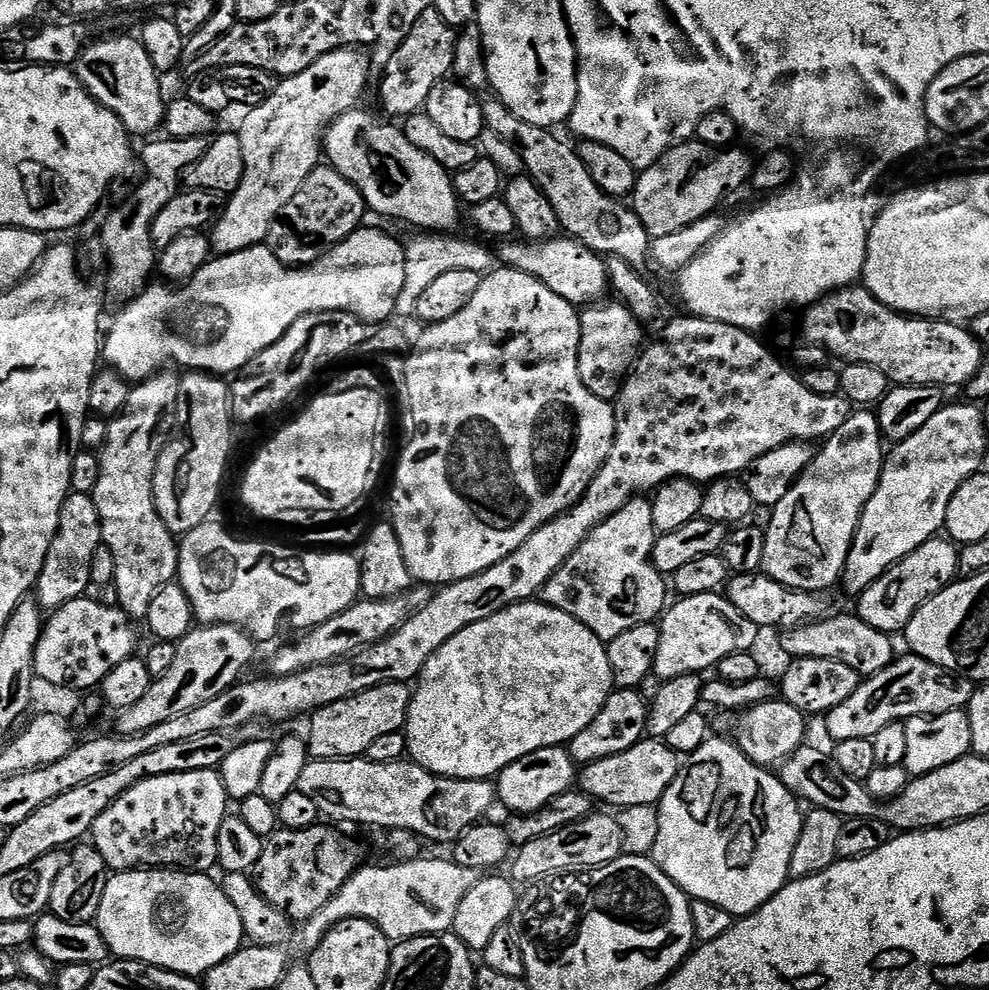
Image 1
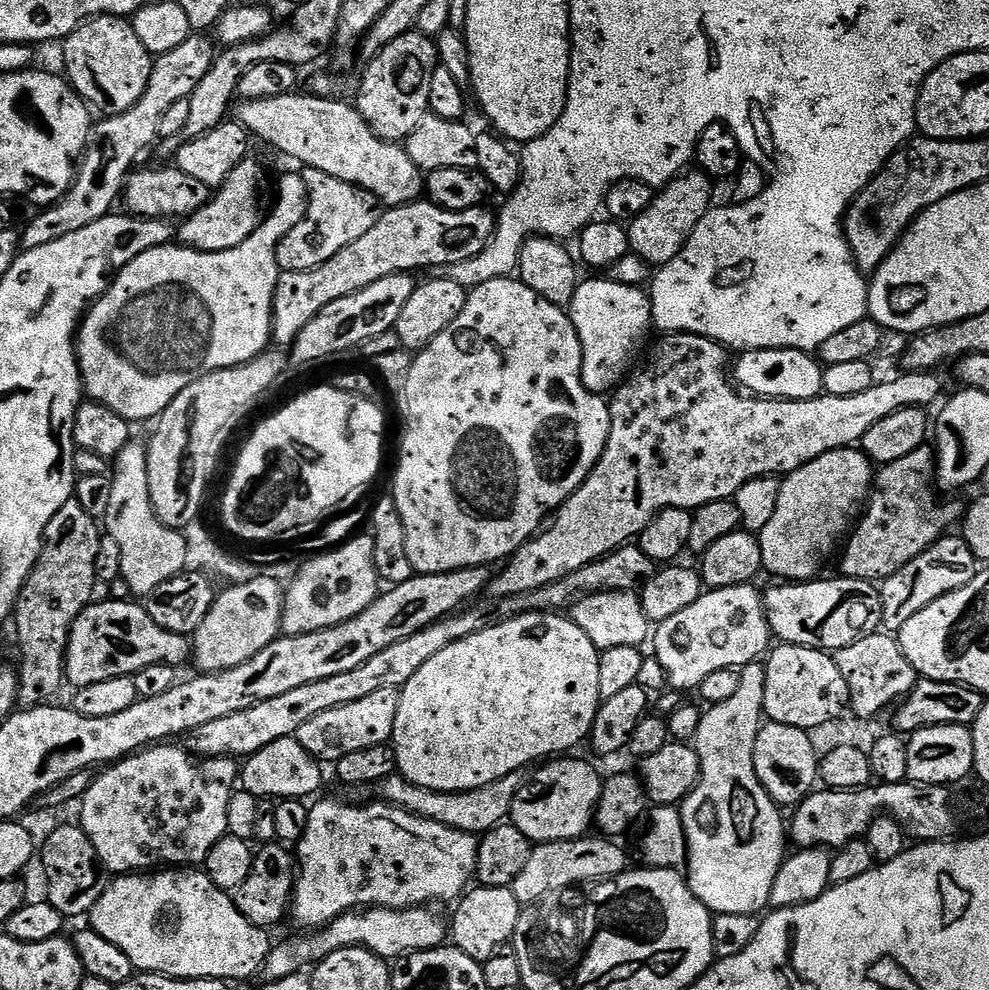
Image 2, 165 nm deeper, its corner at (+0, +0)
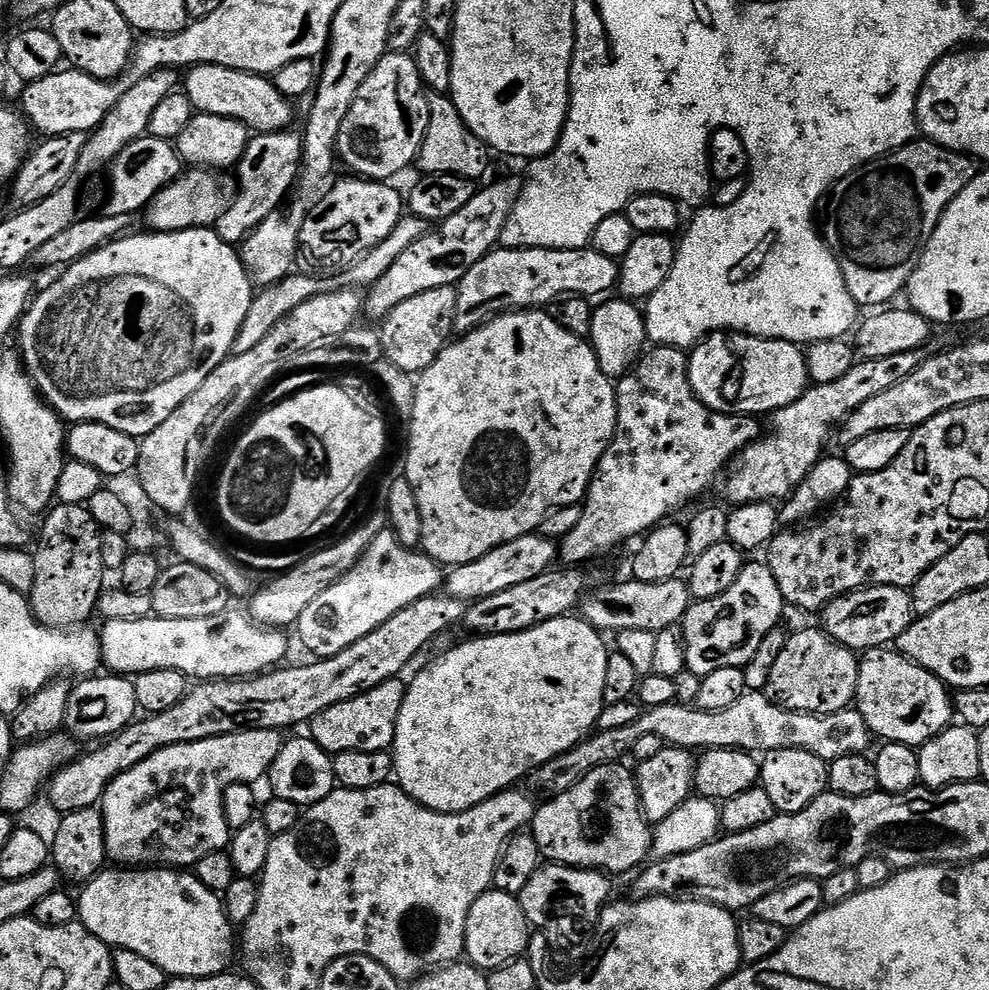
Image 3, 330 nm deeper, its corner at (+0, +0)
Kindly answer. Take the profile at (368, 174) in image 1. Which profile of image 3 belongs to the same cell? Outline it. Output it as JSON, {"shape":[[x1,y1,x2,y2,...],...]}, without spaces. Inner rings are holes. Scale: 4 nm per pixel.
{"shape":[[198,64,187,69,182,80,182,91,197,113,205,116,234,118,245,124,253,133,283,132,292,120,289,97,276,89,271,79,255,72,239,72,217,64]]}

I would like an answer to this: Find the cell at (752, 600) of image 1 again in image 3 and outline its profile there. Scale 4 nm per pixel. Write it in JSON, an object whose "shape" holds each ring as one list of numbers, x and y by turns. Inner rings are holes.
{"shape":[[869,586,831,600,822,609,823,616,822,630,831,640,836,640,857,654,863,654,871,648,887,648,899,641,900,635,911,626,914,619,912,594,902,588]]}

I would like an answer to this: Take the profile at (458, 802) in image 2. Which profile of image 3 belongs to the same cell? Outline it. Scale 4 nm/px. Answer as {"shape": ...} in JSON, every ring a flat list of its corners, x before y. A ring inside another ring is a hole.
{"shape":[[760,690,745,691,744,695,738,698,738,702,734,702,734,706,726,706,726,710,707,712,695,706,673,702,666,706,654,706,641,713,637,720,632,720,629,724,620,724,617,728,601,727,593,731,570,751,535,768,526,777,527,791,541,801,550,800,558,794,566,794,566,790,570,790,570,786,590,774,590,770,623,761,623,756,627,757,631,753,638,738,658,738,666,746,689,750,738,748,741,752,767,754,774,750,797,748,806,750,826,762,867,753,868,743,873,743,874,740,860,712,845,710,825,716,815,716,809,712,791,712,779,708]]}

